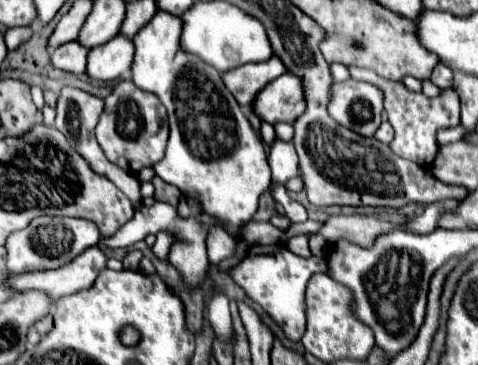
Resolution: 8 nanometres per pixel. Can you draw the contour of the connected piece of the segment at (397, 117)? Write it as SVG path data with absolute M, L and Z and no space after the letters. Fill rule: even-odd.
M351 67L351 77L367 81L375 87L379 87L385 93L385 111L389 117L389 123L395 129L395 139L389 145L395 155L401 155L401 159L413 161L417 165L429 167L439 151L439 141L437 141L437 131L445 127L455 127L459 125L459 99L453 89L445 89L443 95L429 99L423 93L413 93L409 91L401 81L387 81L385 77L379 77L371 69L357 69Z

